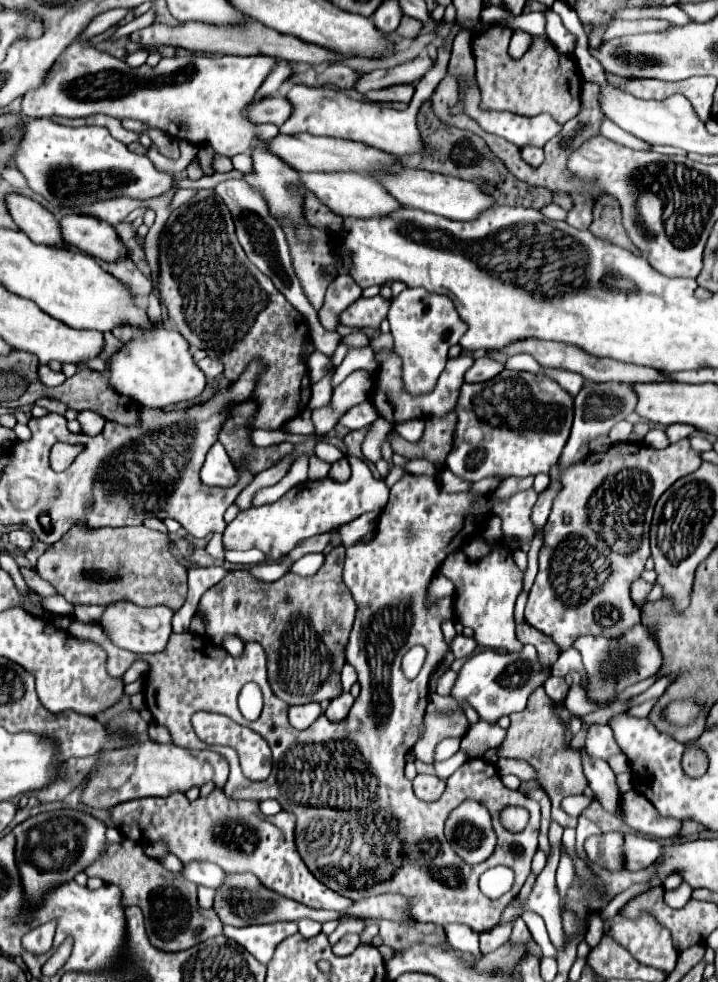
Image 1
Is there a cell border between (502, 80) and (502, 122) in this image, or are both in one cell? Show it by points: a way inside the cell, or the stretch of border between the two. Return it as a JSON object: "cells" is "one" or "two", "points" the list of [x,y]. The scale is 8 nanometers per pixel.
{"cells":"two","points":[[474,79],[477,81],[481,91],[481,104],[479,106],[482,111],[510,112],[516,115],[523,115],[524,117],[550,114],[557,121]]}

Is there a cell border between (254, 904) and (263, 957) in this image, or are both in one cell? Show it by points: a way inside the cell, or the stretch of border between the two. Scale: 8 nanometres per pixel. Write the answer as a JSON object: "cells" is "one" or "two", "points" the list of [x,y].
{"cells":"two","points":[[223,926],[231,925],[234,927],[247,927],[248,925],[268,924],[275,923],[278,921],[297,922]]}

